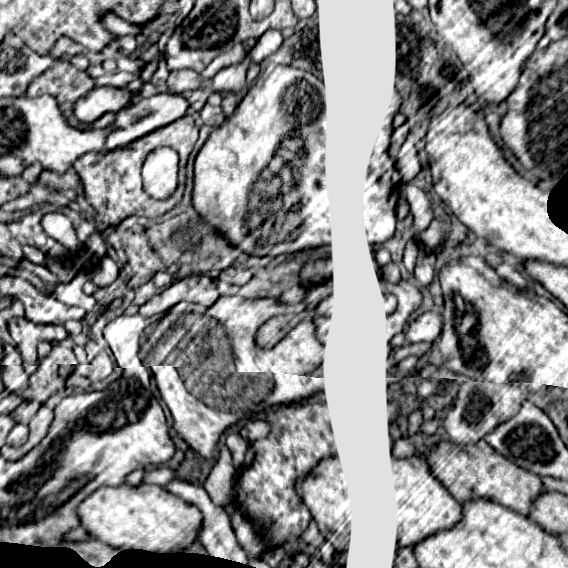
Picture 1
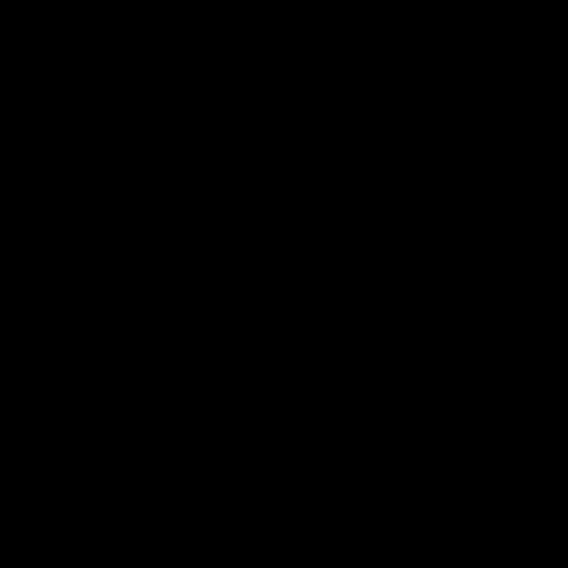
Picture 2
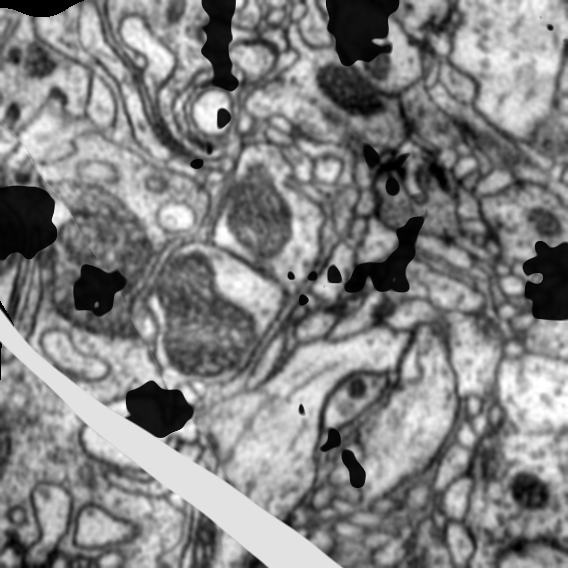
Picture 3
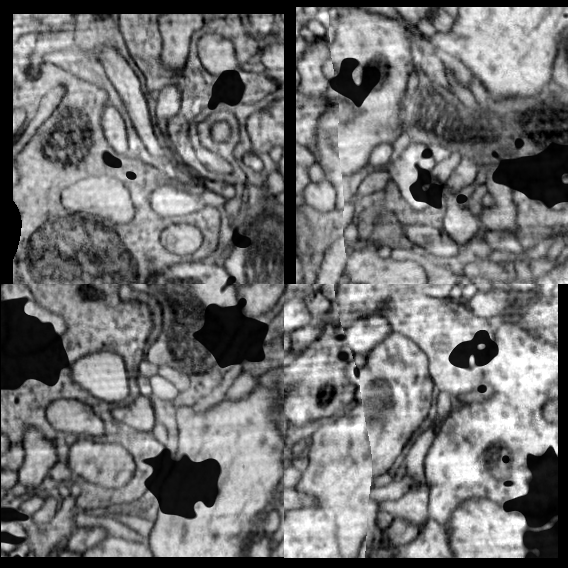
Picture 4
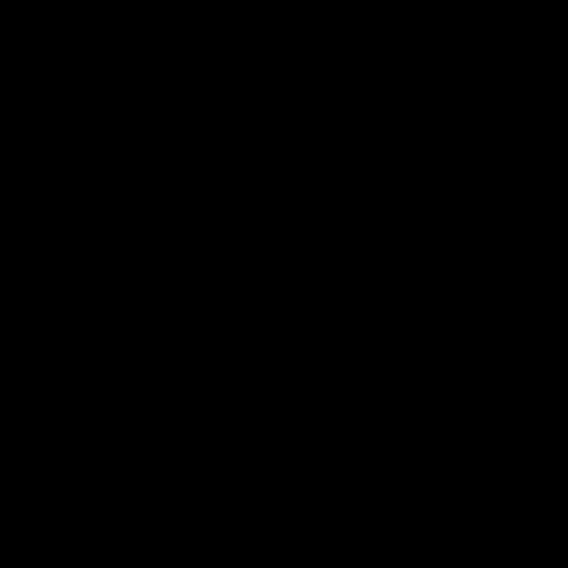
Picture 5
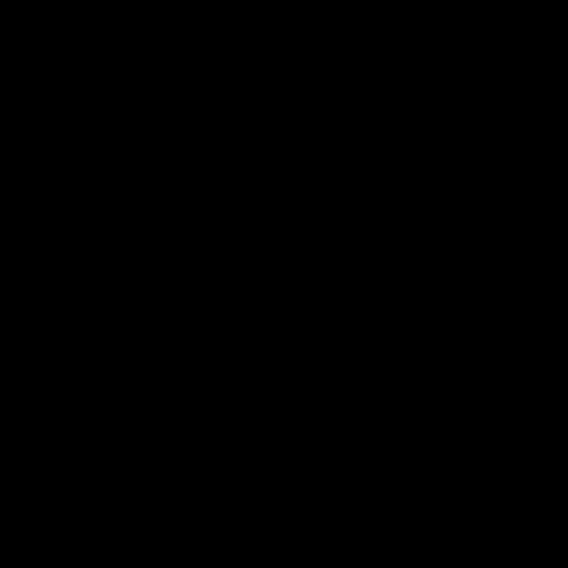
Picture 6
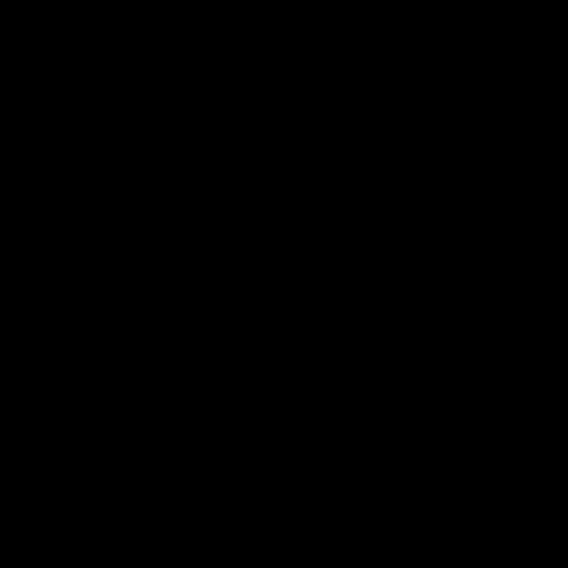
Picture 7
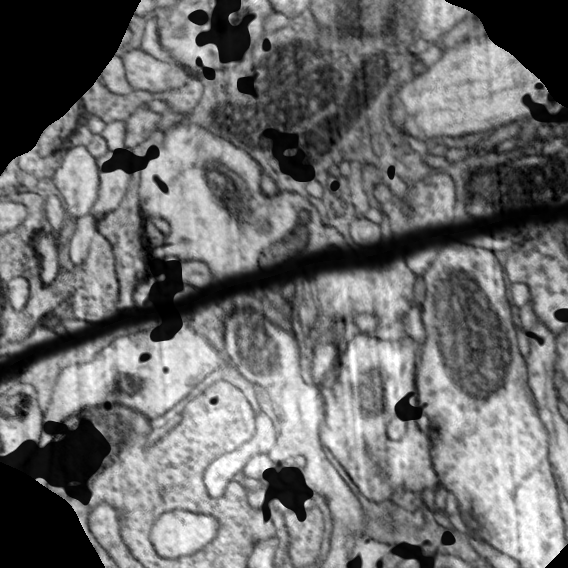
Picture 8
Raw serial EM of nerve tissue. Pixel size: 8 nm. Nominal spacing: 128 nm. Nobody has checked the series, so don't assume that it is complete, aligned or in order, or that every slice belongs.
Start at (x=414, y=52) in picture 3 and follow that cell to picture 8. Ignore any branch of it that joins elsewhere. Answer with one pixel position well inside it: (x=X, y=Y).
(x=174, y=184)

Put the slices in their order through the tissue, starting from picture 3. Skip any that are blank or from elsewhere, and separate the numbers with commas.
3, 4, 8, 1

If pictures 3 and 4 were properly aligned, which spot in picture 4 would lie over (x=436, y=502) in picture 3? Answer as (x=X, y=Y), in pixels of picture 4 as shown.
(x=403, y=477)

